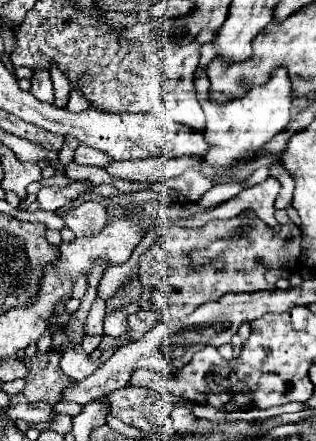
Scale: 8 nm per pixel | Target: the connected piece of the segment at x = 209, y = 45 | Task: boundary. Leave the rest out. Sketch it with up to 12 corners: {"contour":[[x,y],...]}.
{"contour":[[201,46],[194,74],[212,184],[236,182],[246,154],[262,150],[290,122],[290,78],[276,70],[264,86],[224,104],[207,100]]}

